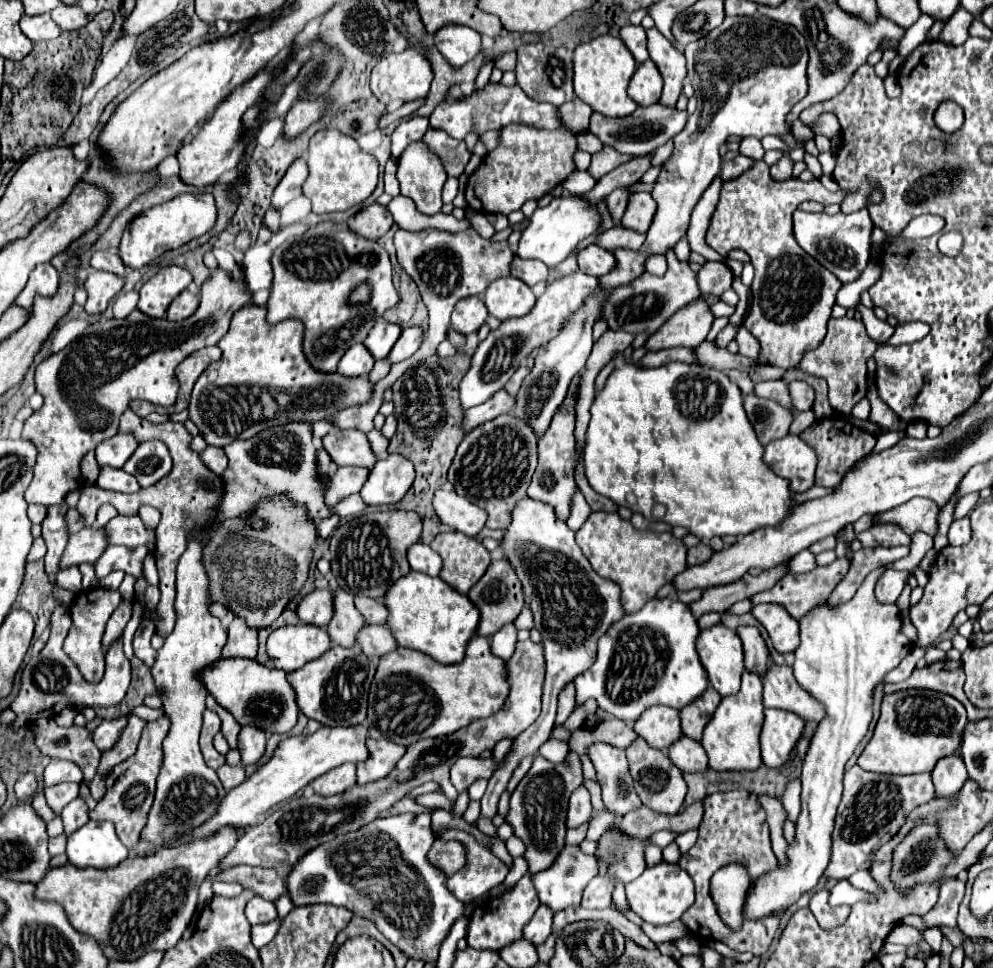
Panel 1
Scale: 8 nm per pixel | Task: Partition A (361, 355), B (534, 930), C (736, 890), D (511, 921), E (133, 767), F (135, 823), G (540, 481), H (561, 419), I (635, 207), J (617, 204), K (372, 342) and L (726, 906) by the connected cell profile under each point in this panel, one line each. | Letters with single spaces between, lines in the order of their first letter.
A
B
C L
D
E F
G H
I
J
K

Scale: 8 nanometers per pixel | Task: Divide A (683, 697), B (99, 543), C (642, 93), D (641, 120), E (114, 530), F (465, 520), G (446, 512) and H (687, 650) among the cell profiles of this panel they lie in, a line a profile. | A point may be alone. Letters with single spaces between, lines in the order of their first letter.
A H
B
C
D
E
F G

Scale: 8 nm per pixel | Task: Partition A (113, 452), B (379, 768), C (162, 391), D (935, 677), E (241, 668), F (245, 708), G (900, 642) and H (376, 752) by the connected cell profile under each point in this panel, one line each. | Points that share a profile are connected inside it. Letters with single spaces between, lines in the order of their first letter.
A
B H
C
D
E F
G

